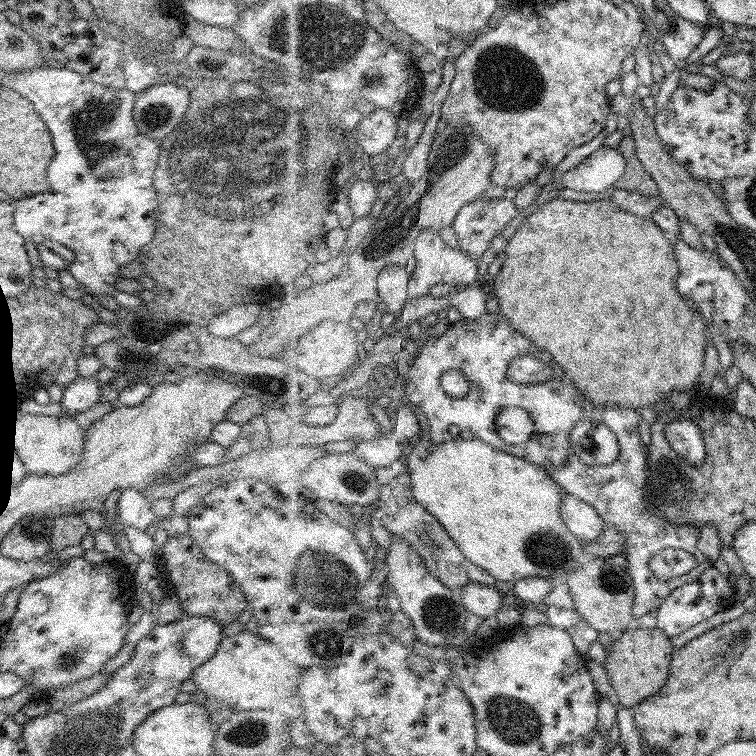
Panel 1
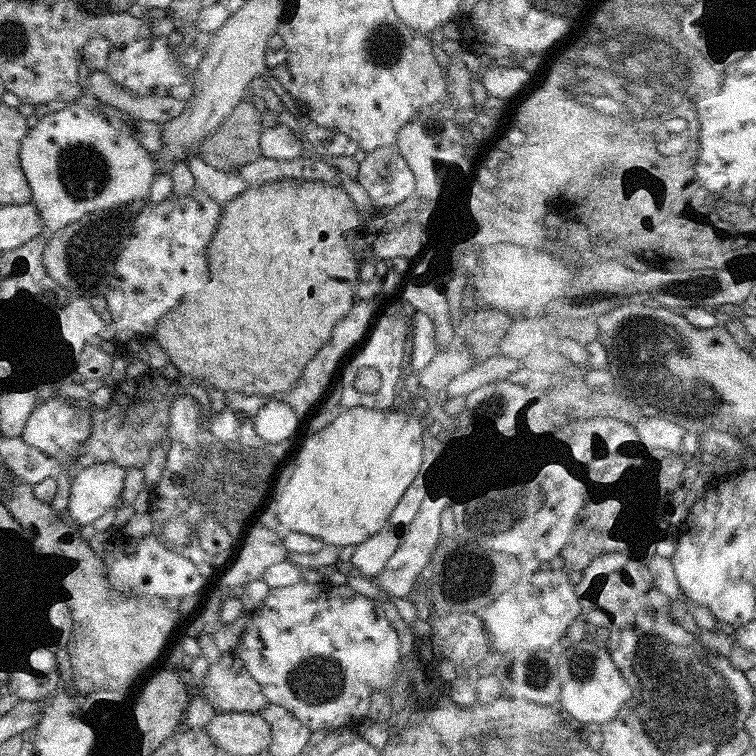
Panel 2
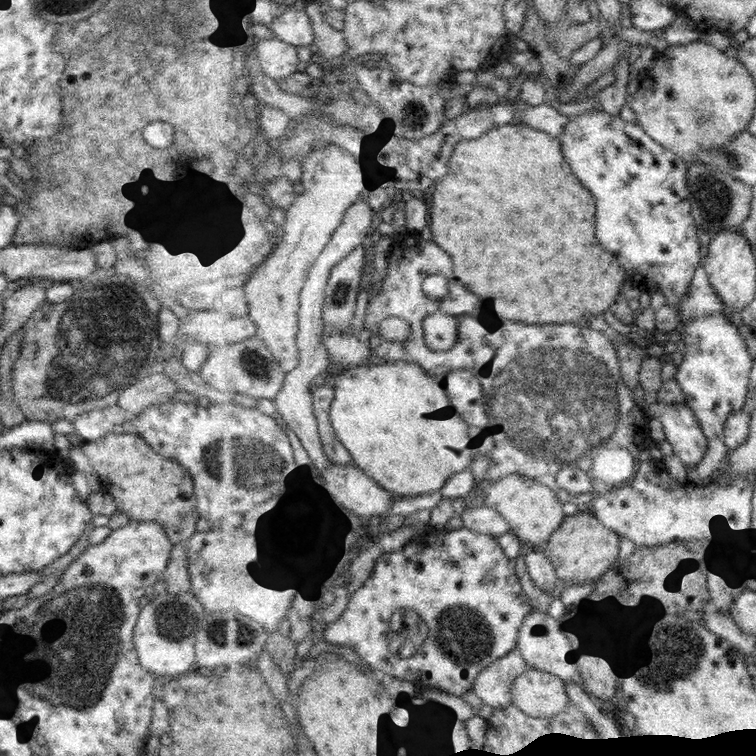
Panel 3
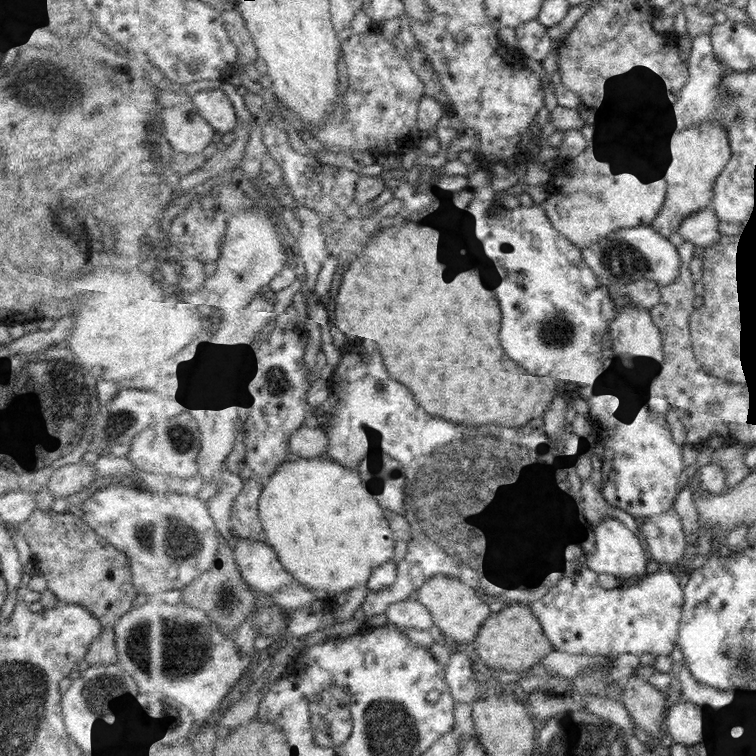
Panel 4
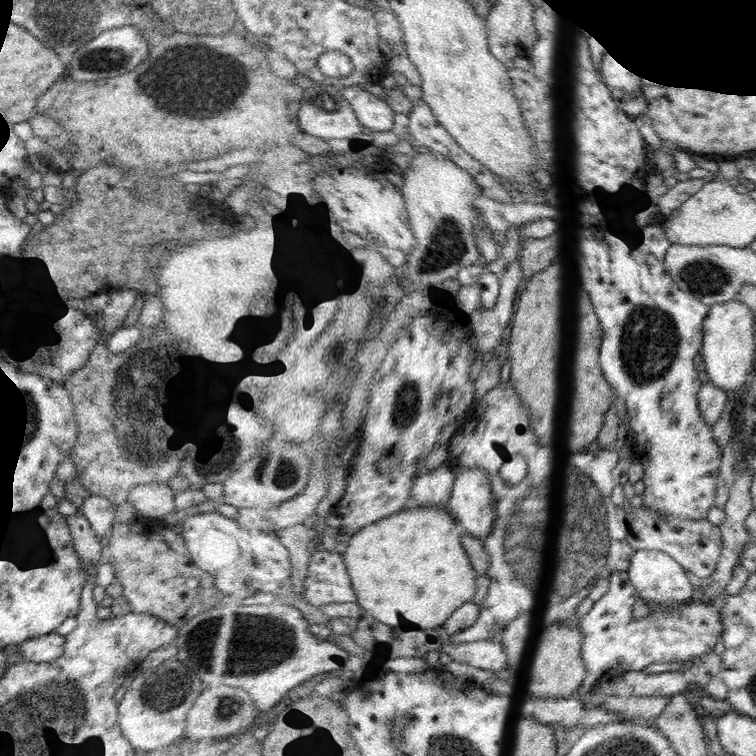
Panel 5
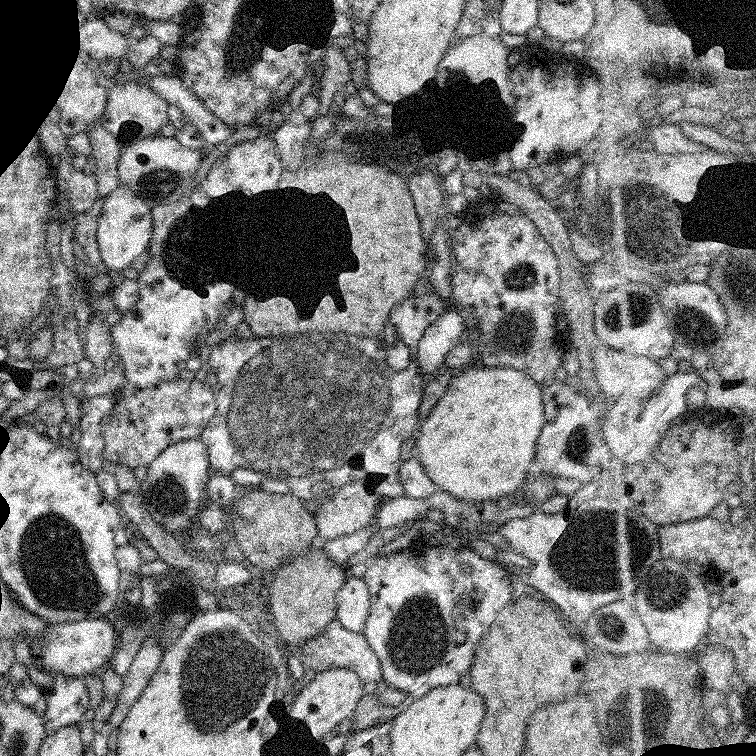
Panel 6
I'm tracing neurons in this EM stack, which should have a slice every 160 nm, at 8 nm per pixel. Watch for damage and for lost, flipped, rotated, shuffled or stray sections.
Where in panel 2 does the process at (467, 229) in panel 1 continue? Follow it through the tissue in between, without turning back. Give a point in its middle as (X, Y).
(384, 175)

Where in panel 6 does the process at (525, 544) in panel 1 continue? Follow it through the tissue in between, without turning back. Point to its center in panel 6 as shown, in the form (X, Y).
(476, 444)

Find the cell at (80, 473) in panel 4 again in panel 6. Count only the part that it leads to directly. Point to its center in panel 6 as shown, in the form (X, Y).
(728, 396)

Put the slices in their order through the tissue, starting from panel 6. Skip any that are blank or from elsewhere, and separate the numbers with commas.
6, 5, 4, 3, 2, 1

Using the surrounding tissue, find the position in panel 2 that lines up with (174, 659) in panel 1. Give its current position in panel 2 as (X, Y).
(615, 601)

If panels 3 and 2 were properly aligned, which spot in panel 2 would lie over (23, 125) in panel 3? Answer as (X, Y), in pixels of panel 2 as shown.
(747, 163)

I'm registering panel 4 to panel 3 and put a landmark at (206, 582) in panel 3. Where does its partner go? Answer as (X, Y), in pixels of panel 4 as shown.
(131, 662)

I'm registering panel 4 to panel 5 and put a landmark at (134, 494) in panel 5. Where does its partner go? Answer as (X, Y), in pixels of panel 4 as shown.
(36, 488)

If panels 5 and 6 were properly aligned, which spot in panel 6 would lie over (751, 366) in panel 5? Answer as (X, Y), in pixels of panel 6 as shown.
(94, 266)

